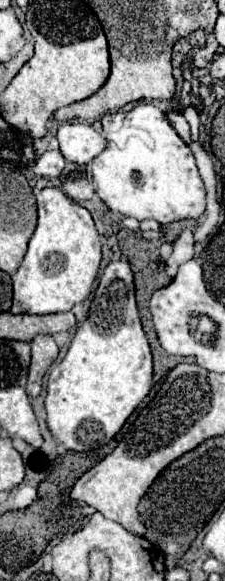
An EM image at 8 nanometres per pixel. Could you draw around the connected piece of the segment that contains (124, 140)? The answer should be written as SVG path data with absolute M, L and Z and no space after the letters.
M135 103L129 111L107 113L101 123L107 147L91 161L91 173L97 195L111 211L119 211L121 215L135 217L139 221L155 219L161 225L189 217L199 219L205 213L205 185L199 175L195 157L191 149L179 139L165 113L161 113L151 103Z

